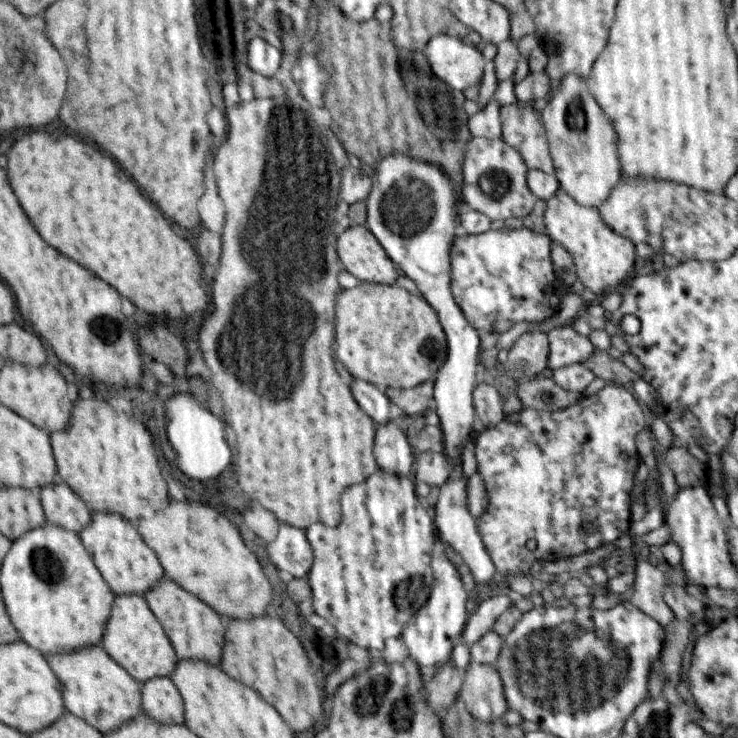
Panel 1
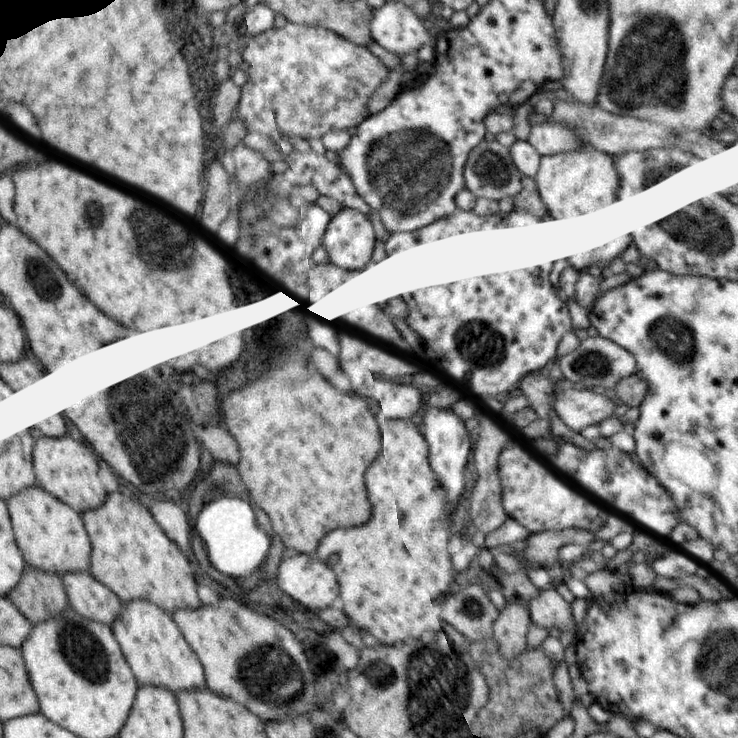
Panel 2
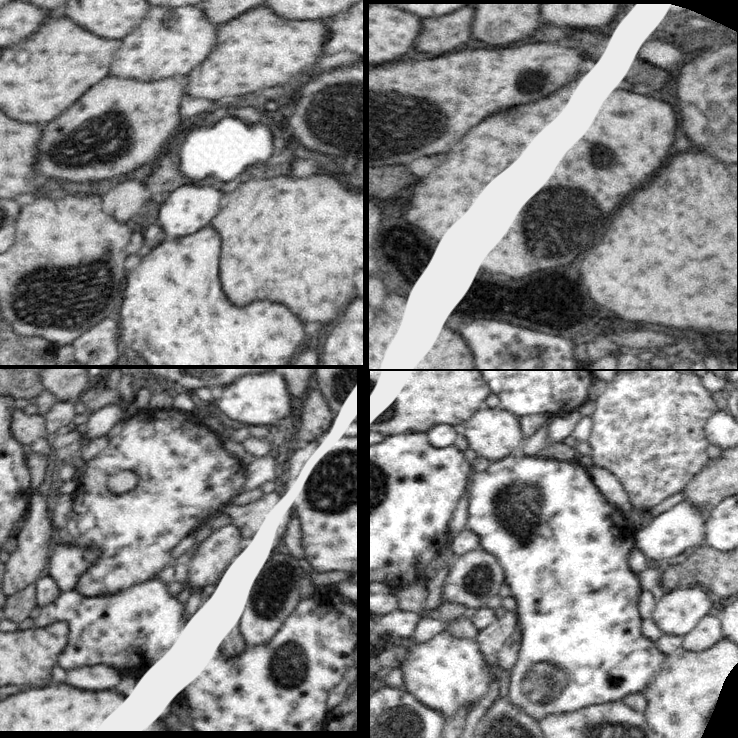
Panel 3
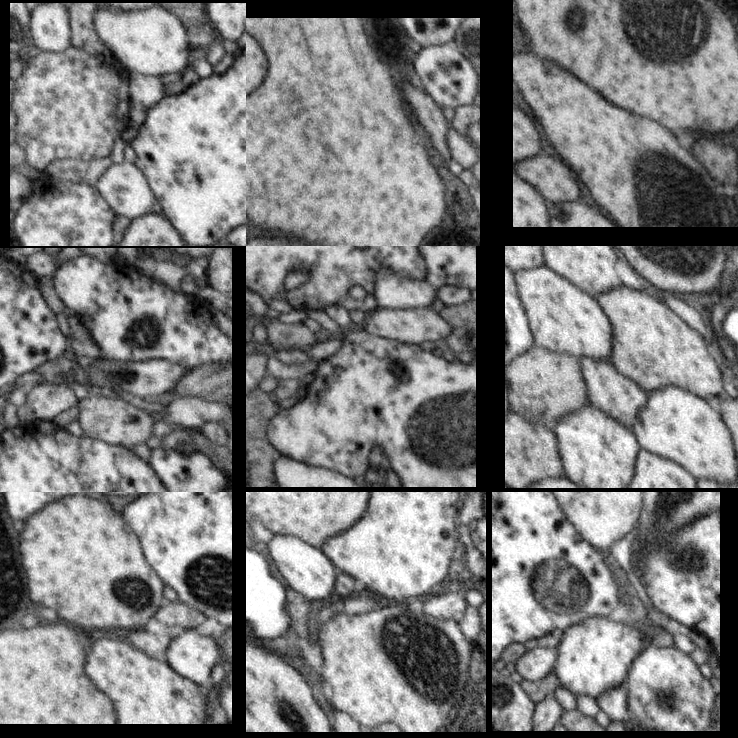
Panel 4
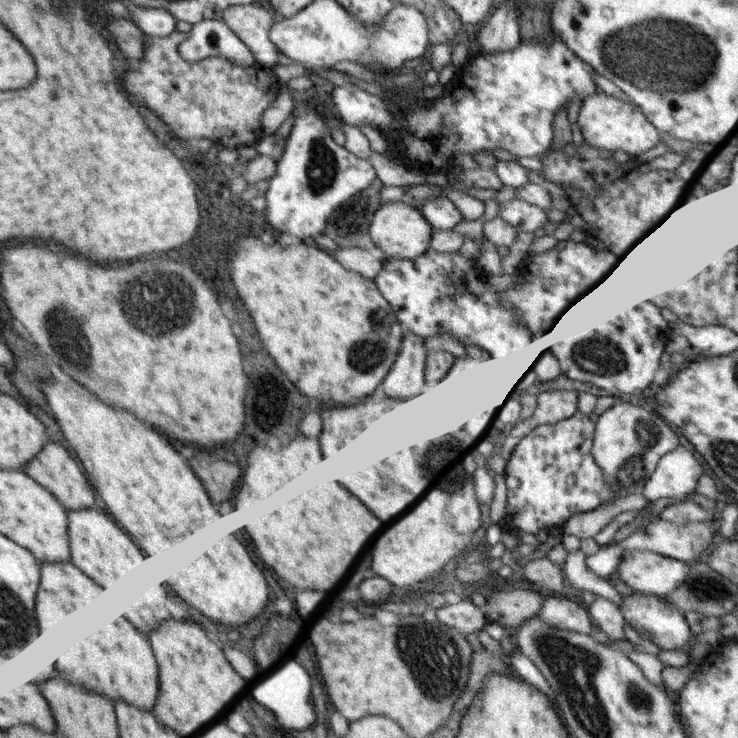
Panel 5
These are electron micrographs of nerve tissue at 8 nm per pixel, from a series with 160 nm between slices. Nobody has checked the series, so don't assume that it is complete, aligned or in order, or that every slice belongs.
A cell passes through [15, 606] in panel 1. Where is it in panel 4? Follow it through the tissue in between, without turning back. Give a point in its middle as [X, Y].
[598, 453]

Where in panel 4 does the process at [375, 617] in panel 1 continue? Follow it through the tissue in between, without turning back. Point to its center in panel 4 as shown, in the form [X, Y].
[405, 545]

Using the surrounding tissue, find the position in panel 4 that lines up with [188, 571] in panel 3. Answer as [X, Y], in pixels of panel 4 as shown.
[125, 427]

